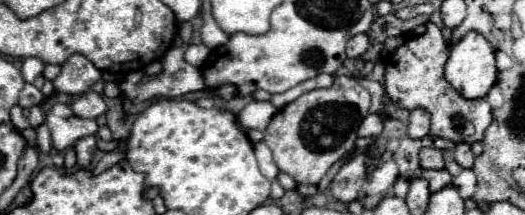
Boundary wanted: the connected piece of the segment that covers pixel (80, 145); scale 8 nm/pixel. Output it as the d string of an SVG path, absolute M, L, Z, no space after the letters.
M88 135L88 137L82 137L82 139L78 139L78 143L74 145L74 149L76 149L76 155L78 155L78 165L80 167L88 167L90 165L90 161L92 161L92 155L94 155L94 151L96 151L96 135Z

